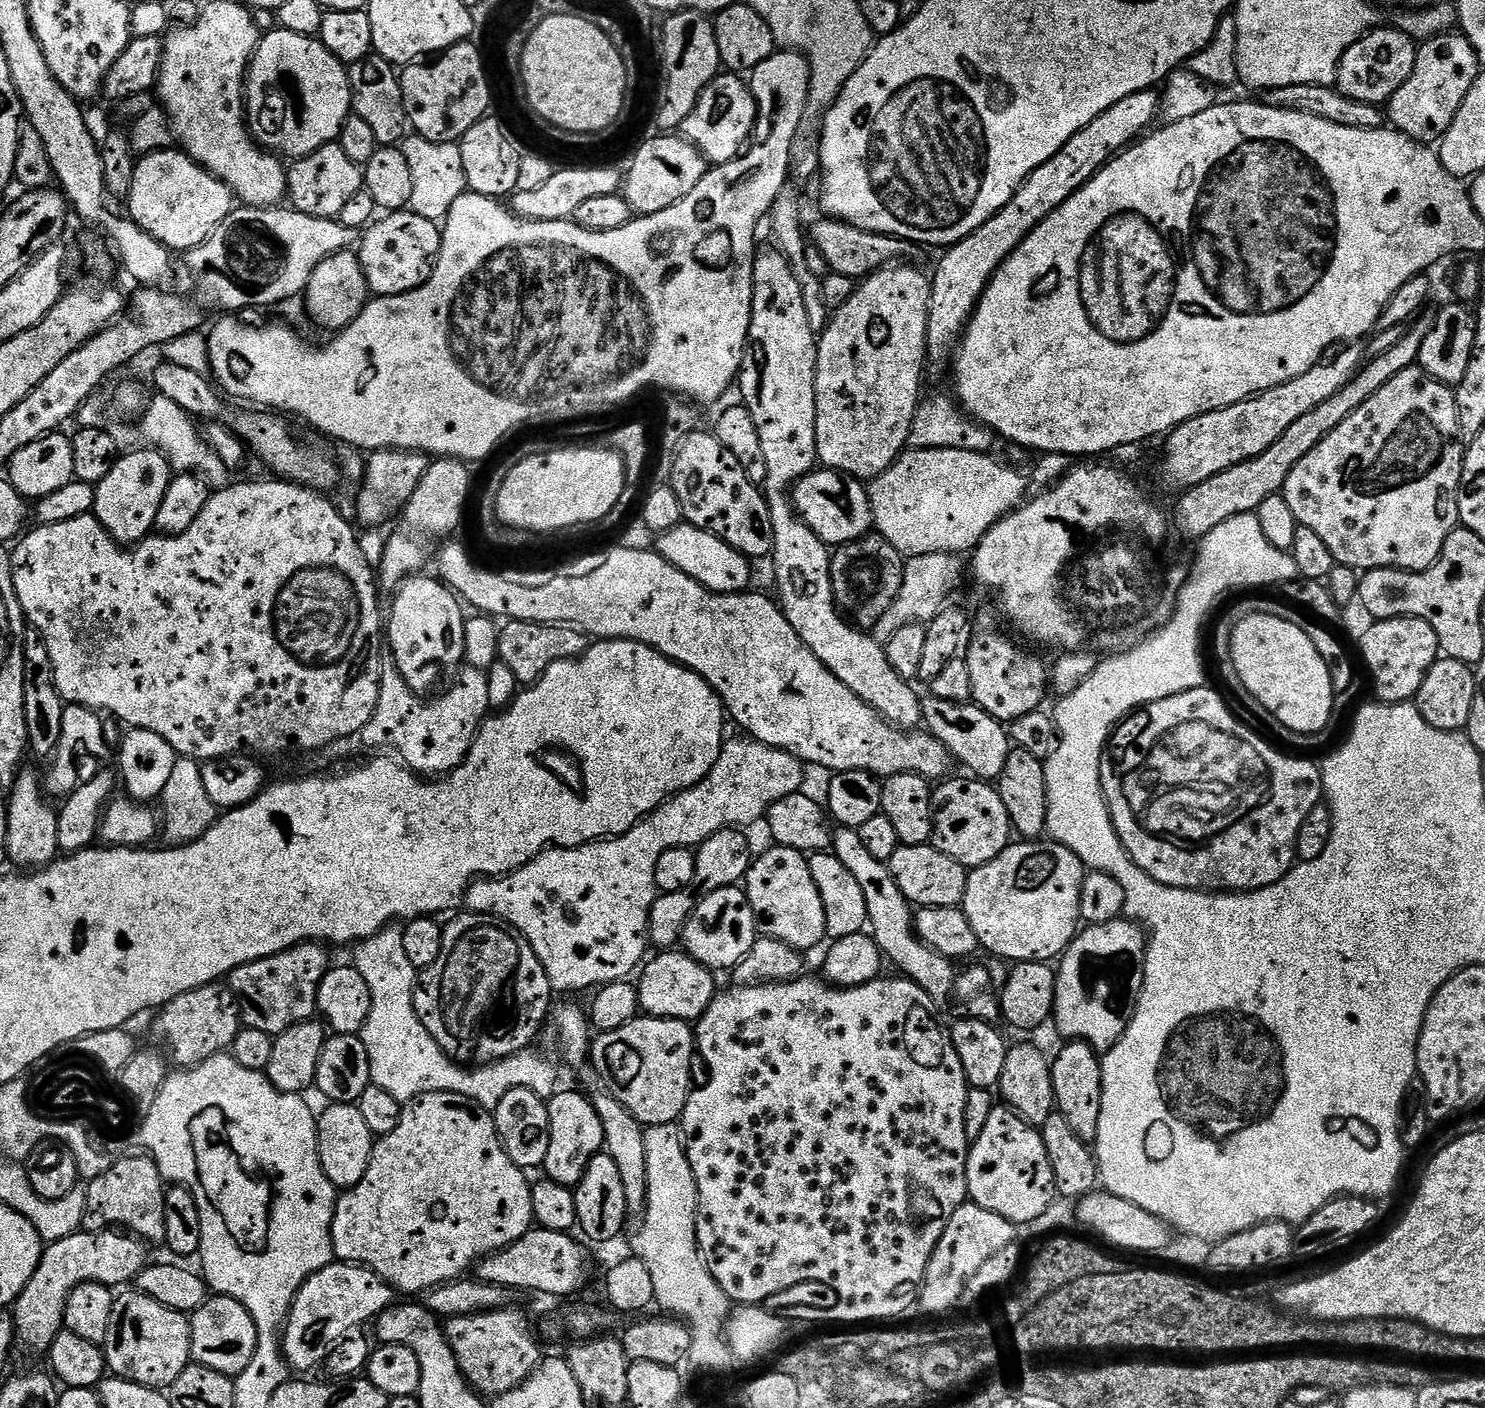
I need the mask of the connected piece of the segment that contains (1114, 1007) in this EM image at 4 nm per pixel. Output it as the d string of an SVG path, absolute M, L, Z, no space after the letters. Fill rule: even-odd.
M1127 918L1090 924L1081 929L1073 935L1058 960L1052 1020L1065 1041L1085 1040L1092 1048L1107 1050L1119 1042L1120 1035L1126 1030L1132 1010L1136 1007L1136 997L1144 984L1146 932L1141 925Z

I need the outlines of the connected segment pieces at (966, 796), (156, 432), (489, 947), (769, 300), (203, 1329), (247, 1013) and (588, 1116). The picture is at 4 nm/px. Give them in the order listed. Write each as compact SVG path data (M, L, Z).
M979 778L967 779L945 779L940 782L945 782L945 784L937 783L935 785L932 793L934 811L932 814L932 839L930 843L933 848L936 848L942 854L954 858L954 862L958 862L963 868L975 870L978 866L986 866L986 862L998 858L1002 854L1002 850L1008 848L1013 830L1010 818L1006 814L1006 806L1002 806L1002 798L999 791L991 783Z
M159 394L153 397L153 400L151 397L146 404L148 416L139 417L140 429L132 436L133 445L155 448L156 451L164 453L173 473L192 472L201 476L213 489L227 488L230 483L228 468L222 458L218 458L218 454L214 454L214 450L210 450L210 446L204 441L197 421L189 416L186 410L182 410L182 406L170 402L170 398Z
M465 911L463 915L456 916L449 924L445 923L443 925L442 950L438 954L436 961L429 968L423 969L419 973L416 988L412 993L414 994L414 1010L417 1011L418 1018L421 1019L423 1026L426 1026L426 1030L433 1035L438 1046L442 1048L445 1054L451 1056L453 1060L460 1064L475 1066L494 1063L496 1060L504 1059L529 1047L533 1043L531 1040L540 1032L540 1023L543 1020L545 1023L549 1019L550 1009L553 1007L552 996L554 997L554 989L546 970L542 966L542 962L538 962L538 954L534 954L530 942L526 942L523 934L518 930L514 930L514 926L510 926L504 920L499 920L496 916L486 916L469 911Z
M769 246L756 256L752 264L752 313L746 316L746 343L742 348L738 389L743 407L747 408L754 426L758 426L758 438L762 438L762 454L766 457L766 478L762 485L768 501L772 523L772 551L770 561L776 571L776 592L784 616L794 626L798 638L821 662L828 667L862 702L866 702L879 716L897 728L912 730L921 723L920 705L922 696L912 689L909 681L901 678L894 666L890 666L884 653L884 644L875 635L846 622L832 593L832 552L829 545L822 543L818 534L806 526L792 507L790 489L797 480L817 467L816 455L816 345L818 333L810 330L810 318L806 318L806 302L802 302L802 288L794 278L790 262L775 247Z
M209 1295L203 1306L191 1313L190 1323L192 1360L195 1363L233 1378L240 1376L242 1370L250 1366L250 1358L254 1358L254 1350L258 1346L258 1330L254 1326L254 1318L250 1318L242 1302L229 1296Z
M319 943L299 944L270 958L255 960L238 966L226 977L227 987L232 989L240 1005L243 1027L266 1030L273 1038L280 1036L290 1026L317 1015L318 986L328 972L330 961Z
M557 1091L547 1105L550 1114L550 1150L546 1150L543 1171L549 1180L575 1186L584 1177L588 1164L604 1147L602 1122L591 1099L580 1092Z

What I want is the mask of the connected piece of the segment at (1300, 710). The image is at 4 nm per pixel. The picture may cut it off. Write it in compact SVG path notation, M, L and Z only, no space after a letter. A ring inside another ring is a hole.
M1267 610L1252 612L1244 616L1232 628L1232 641L1228 648L1232 651L1232 668L1238 679L1244 683L1244 688L1281 724L1292 732L1320 732L1332 720L1332 679L1330 670L1314 650L1314 642L1302 634L1294 622L1286 622L1282 618L1272 616Z

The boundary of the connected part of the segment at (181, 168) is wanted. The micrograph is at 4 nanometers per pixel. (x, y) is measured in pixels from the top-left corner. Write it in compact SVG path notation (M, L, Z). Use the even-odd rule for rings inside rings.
M165 150L152 152L149 156L137 159L134 182L128 191L126 203L127 215L142 231L153 236L160 244L165 244L170 250L184 254L189 248L197 248L199 244L206 242L208 235L232 213L234 197L232 191L217 176L210 174L201 164L195 164L187 152Z

